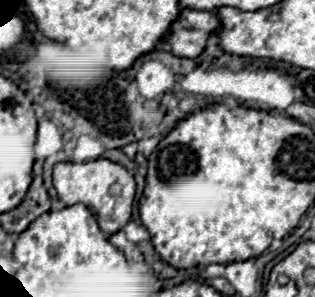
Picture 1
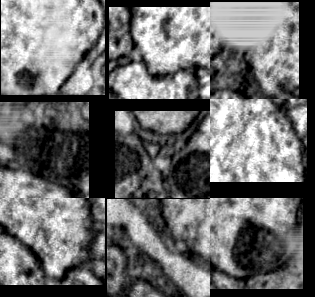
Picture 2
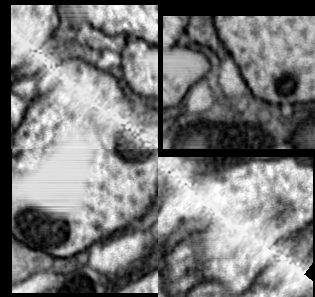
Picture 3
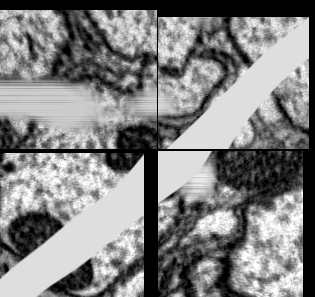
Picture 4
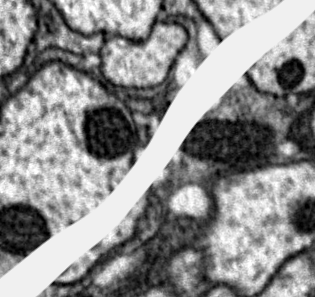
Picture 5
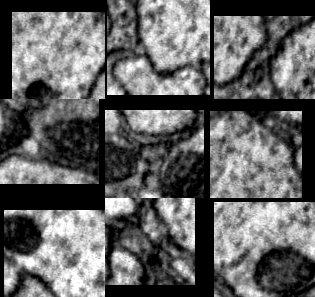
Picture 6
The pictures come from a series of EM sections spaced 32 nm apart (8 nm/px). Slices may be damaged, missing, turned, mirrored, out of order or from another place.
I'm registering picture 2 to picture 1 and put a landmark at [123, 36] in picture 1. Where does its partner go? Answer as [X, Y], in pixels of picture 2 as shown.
[56, 201]

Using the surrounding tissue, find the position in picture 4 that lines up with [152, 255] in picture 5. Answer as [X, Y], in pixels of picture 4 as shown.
[167, 264]

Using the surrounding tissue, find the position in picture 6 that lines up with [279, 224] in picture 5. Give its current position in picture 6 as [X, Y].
[47, 244]

